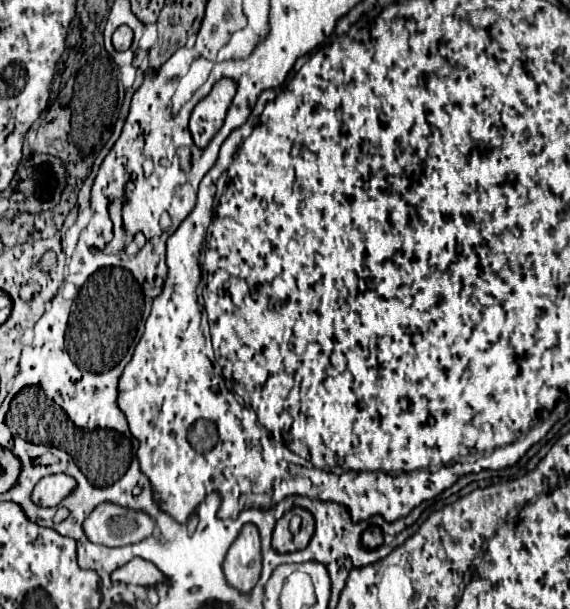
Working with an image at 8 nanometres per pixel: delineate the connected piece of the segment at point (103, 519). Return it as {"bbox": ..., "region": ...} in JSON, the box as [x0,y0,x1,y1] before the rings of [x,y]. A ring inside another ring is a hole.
{"bbox":[84,503,156,547],"region":[[[114,503],[98,505],[84,521],[90,541],[106,547],[124,547],[144,541],[152,535],[156,521],[138,509],[126,509]]]}

